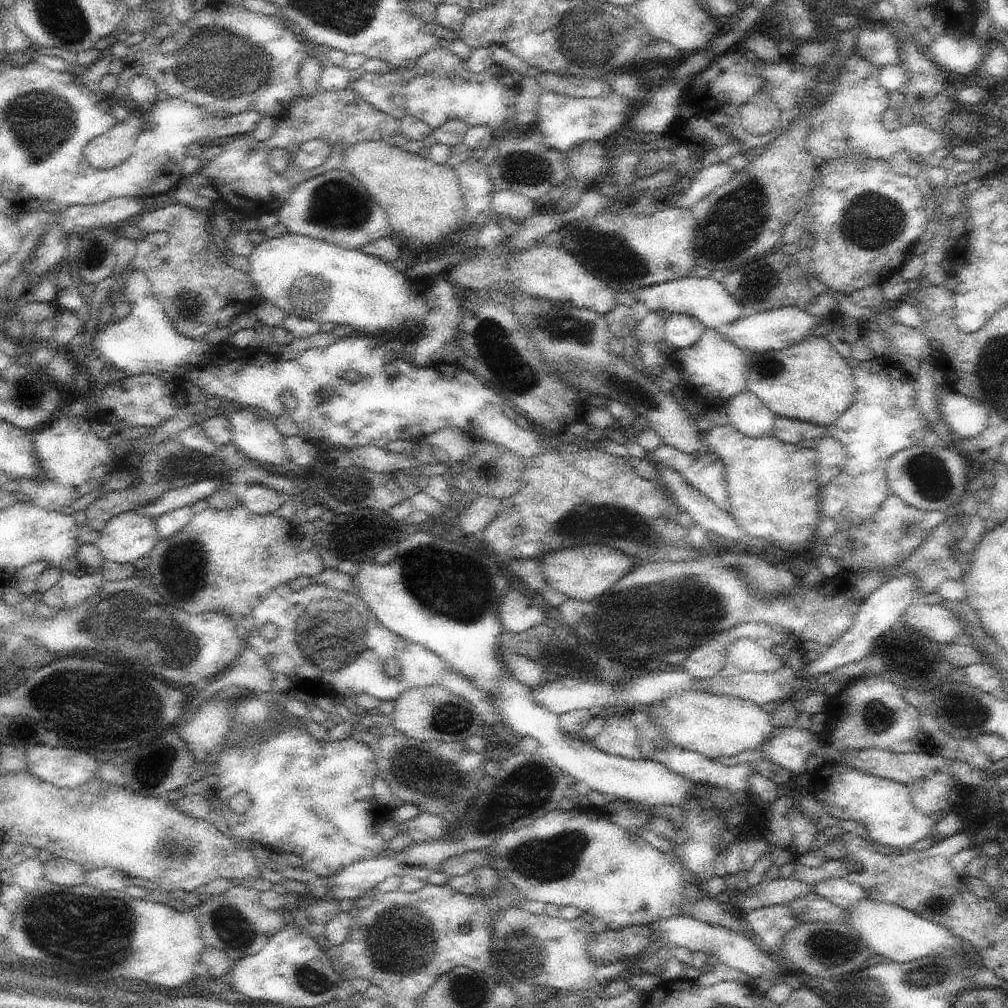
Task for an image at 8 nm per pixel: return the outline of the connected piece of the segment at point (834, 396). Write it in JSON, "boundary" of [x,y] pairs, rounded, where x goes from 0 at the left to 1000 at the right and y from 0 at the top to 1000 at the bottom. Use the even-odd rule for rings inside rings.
{"boundary":[[[804,332],[782,346],[748,350],[742,367],[741,387],[750,391],[770,414],[820,425],[831,419],[831,415],[845,403],[850,391],[843,363],[818,334]]]}

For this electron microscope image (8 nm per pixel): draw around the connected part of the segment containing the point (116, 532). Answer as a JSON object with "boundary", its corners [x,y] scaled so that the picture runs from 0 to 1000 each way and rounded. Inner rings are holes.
{"boundary":[[[127,507],[115,512],[99,528],[94,542],[103,556],[134,559],[145,554],[157,541],[155,520],[149,512]]]}

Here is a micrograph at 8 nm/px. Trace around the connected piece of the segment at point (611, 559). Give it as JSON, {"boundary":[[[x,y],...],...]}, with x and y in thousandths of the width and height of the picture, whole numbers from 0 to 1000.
{"boundary":[[[589,539],[548,546],[544,550],[538,550],[538,554],[536,554],[536,562],[538,562],[538,567],[540,567],[544,580],[560,589],[563,594],[579,597],[601,588],[621,569],[625,569],[632,560],[633,558],[625,550],[621,550],[617,546]]]}

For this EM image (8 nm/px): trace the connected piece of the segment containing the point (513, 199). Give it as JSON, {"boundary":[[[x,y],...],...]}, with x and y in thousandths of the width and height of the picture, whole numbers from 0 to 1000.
{"boundary":[[[498,188],[489,192],[487,205],[491,212],[510,220],[520,219],[530,212],[532,202],[526,196],[508,188]]]}

